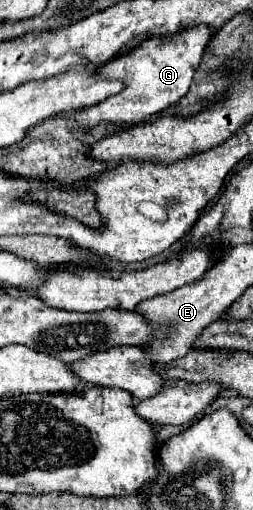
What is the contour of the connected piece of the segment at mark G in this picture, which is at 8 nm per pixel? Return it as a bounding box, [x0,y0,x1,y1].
[71,24,215,128]

